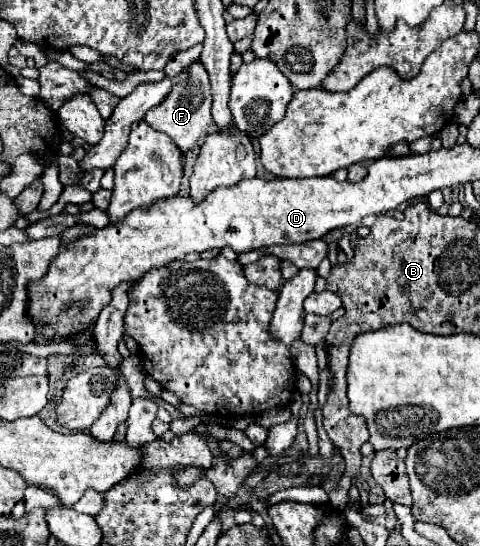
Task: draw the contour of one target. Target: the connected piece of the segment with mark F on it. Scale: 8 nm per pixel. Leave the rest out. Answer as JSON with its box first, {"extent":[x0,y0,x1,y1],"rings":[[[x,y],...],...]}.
{"extent":[144,62,212,156],"rings":[[[196,62],[196,64],[190,64],[188,78],[182,80],[180,84],[176,84],[172,88],[172,92],[164,98],[162,104],[158,104],[156,108],[150,108],[150,112],[146,114],[144,120],[154,130],[160,130],[160,132],[168,134],[176,142],[180,152],[186,156],[186,152],[190,152],[190,150],[194,150],[198,146],[198,140],[206,134],[206,128],[212,122],[210,104],[212,104],[212,94],[210,94],[208,72],[206,72],[202,62]]]}

